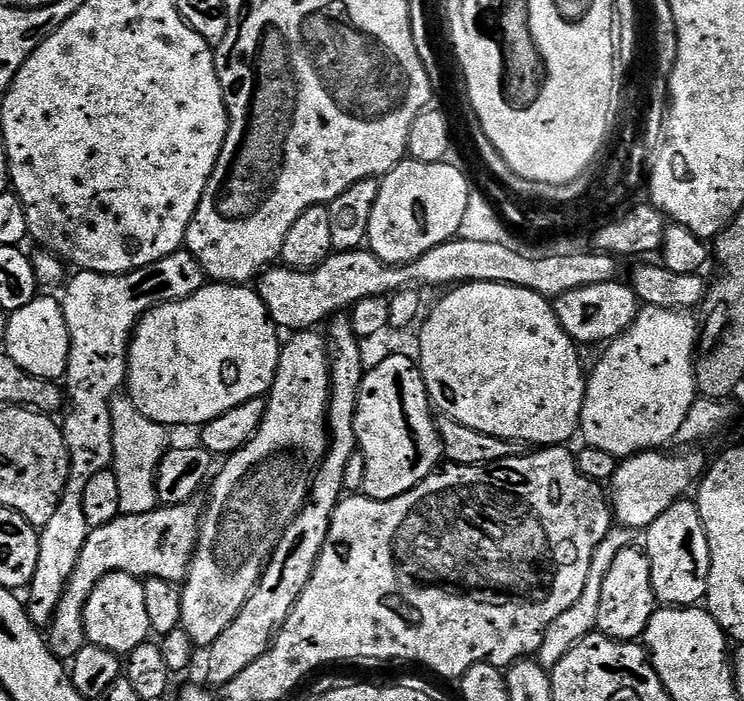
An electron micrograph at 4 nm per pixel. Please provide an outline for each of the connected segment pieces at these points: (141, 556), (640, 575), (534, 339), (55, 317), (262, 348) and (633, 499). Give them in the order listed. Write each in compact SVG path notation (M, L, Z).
M196 502L169 504L146 514L121 514L106 522L106 526L89 531L86 546L82 546L82 554L78 554L78 566L74 566L74 574L70 574L70 582L52 615L52 623L46 628L48 647L61 662L71 662L88 643L84 607L102 577L111 572L125 572L137 578L162 578L174 585L187 580L188 567L200 537L202 508L198 505Z
M621 547L618 558L614 558L614 566L610 566L602 582L602 600L598 602L596 632L601 636L609 636L611 640L639 641L657 607L647 551L643 547Z
M478 282L477 284L462 284L445 291L440 301L433 308L428 317L423 317L424 329L420 332L420 356L418 363L420 373L426 382L428 397L432 400L432 407L437 413L443 414L449 420L457 420L475 432L490 434L494 438L502 438L509 442L519 442L528 446L564 446L568 439L577 435L580 426L580 415L584 405L584 390L586 387L586 372L580 369L578 345L566 334L564 327L558 322L556 309L545 297L538 295L529 288L519 288L509 284L495 284L494 282Z
M40 294L30 302L30 306L22 306L22 310L11 313L2 348L19 368L26 370L26 374L59 381L67 373L68 355L72 349L61 301Z
M205 283L204 287L195 292L193 296L186 297L185 300L175 300L169 304L159 304L158 307L151 308L136 325L136 330L132 334L132 342L128 345L126 394L134 402L134 406L138 410L142 410L142 414L146 414L146 418L150 418L154 422L165 426L173 426L172 424L203 426L214 418L226 414L226 410L234 410L234 406L242 406L242 402L261 399L271 389L278 370L280 349L282 347L282 340L279 340L276 335L278 335L278 329L272 323L268 307L262 302L259 291L239 284Z
M684 450L681 456L667 456L667 451L640 452L619 461L616 475L611 477L610 507L615 519L628 528L646 530L668 507L687 497L688 487L701 479L706 468L706 459L700 450Z

